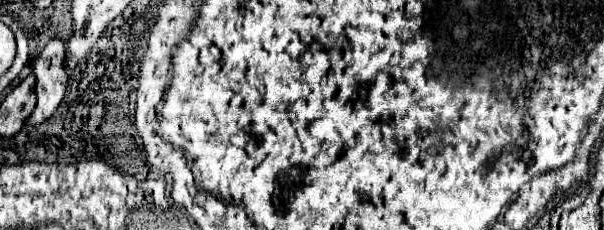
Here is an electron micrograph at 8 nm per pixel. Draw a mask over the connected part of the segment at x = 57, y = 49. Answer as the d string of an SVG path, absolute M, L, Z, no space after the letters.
M59 38L51 40L45 46L45 50L37 56L33 64L33 74L37 78L35 84L37 106L25 118L23 128L35 128L43 124L59 108L67 88L67 74L63 70L63 60L65 60L65 42Z

